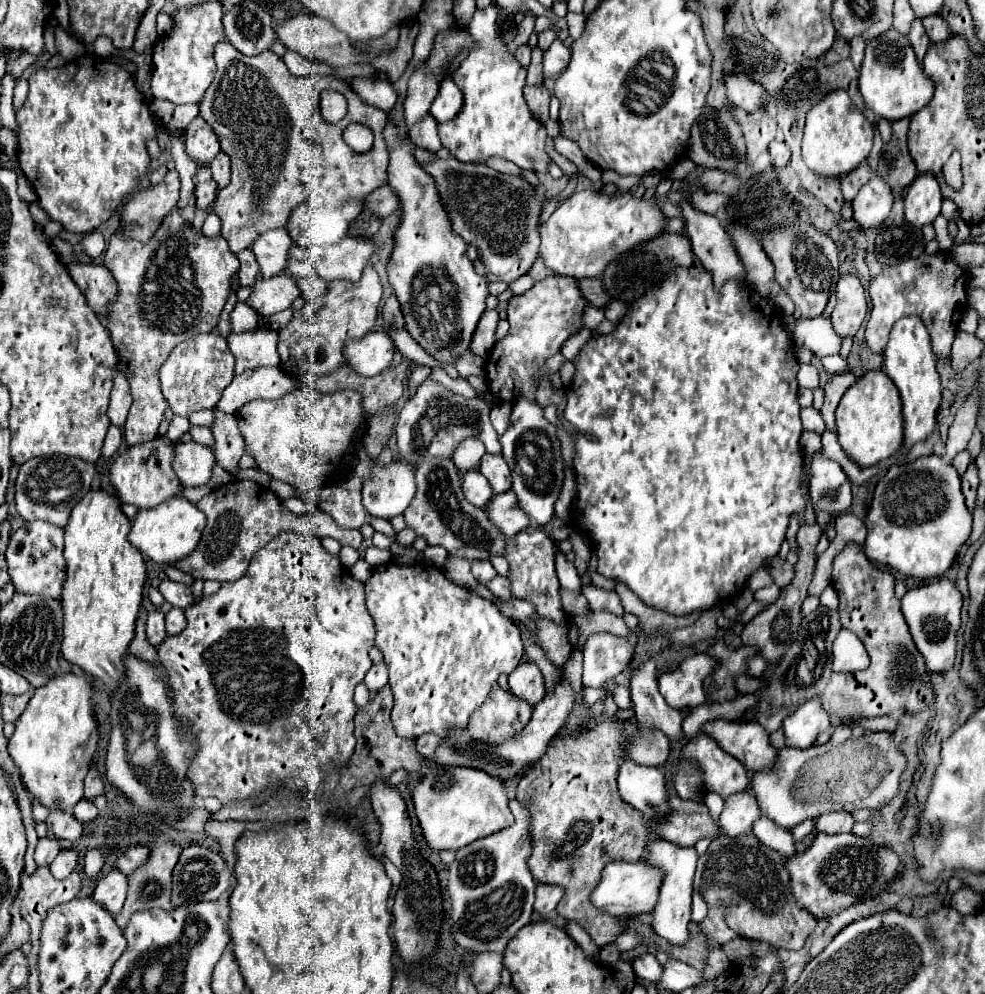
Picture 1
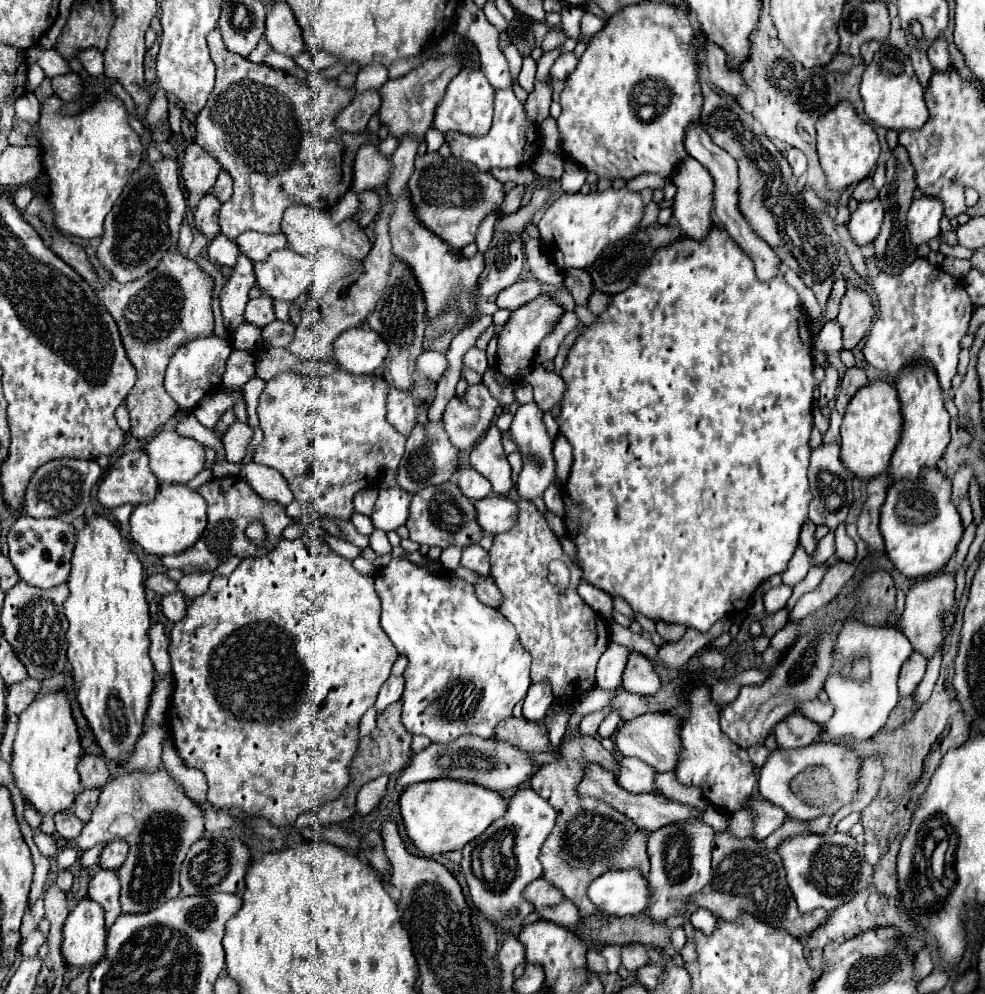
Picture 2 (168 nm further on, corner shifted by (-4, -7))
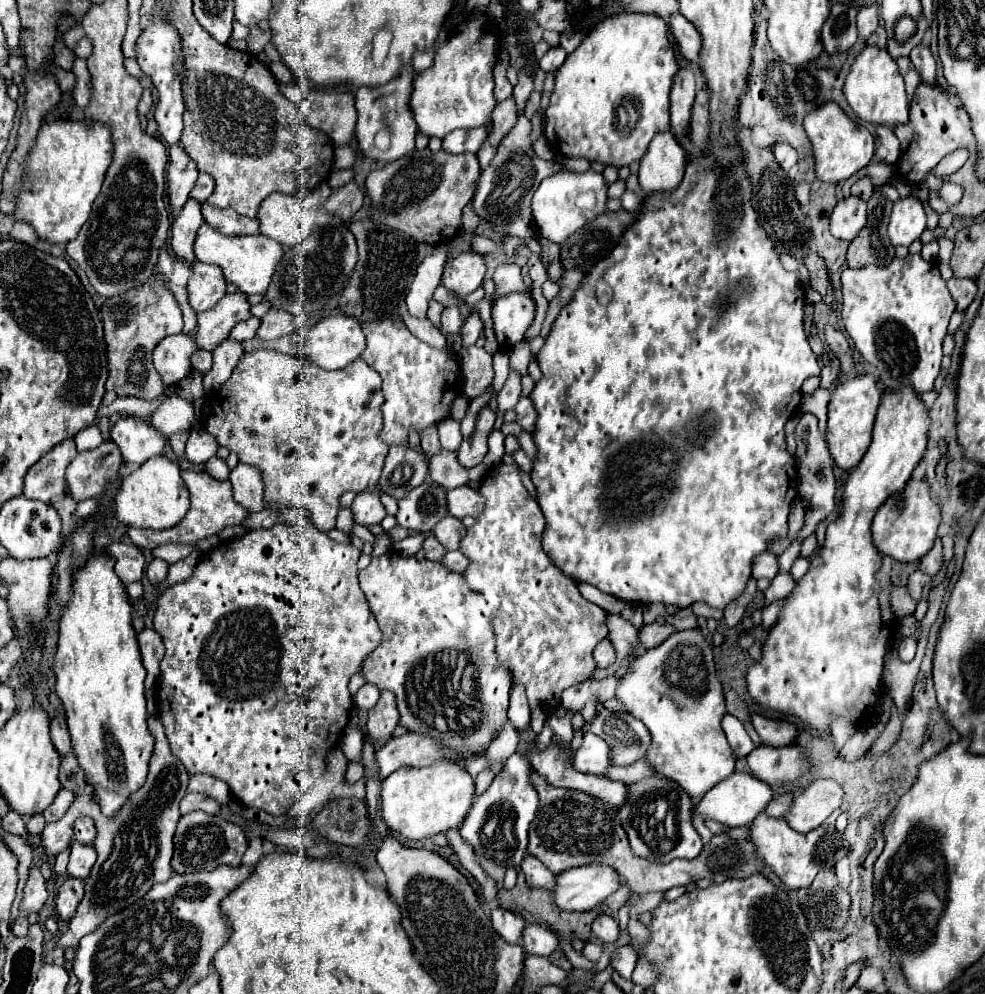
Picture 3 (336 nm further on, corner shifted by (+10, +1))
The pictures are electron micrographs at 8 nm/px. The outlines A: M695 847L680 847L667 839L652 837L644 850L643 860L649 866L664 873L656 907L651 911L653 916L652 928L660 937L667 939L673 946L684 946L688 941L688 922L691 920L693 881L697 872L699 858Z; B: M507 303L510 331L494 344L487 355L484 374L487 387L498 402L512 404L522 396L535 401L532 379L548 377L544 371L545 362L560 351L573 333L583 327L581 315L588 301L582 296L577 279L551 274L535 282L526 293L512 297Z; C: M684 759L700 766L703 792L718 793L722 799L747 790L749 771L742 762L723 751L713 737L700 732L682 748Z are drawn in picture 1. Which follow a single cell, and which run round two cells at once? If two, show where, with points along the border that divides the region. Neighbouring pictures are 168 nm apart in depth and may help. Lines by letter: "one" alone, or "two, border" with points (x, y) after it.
A: one
B: one
C: one

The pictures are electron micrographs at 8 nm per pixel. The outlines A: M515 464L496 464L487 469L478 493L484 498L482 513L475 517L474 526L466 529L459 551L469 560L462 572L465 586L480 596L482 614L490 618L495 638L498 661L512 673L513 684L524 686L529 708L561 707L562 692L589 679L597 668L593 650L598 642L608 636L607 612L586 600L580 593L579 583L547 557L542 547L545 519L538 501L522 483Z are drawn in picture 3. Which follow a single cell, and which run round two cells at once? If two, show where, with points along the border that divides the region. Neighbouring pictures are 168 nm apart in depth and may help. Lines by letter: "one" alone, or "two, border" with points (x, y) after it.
A: one

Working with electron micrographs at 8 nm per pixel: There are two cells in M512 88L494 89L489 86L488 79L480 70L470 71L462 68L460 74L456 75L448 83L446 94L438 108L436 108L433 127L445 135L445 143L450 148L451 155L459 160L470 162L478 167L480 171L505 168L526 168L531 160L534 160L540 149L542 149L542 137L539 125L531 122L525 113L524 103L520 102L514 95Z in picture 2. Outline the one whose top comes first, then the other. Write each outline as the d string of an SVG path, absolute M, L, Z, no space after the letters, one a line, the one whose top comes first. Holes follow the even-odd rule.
M463 67L460 74L448 83L446 94L436 108L433 127L444 135L451 131L469 134L469 136L484 135L490 130L493 121L494 94L495 89L489 86L488 79L482 71L478 69L470 71Z
M512 88L495 89L493 121L490 130L484 135L469 136L451 131L445 135L445 143L451 155L459 160L470 162L480 171L505 168L526 168L542 149L542 137L539 125L531 122L525 113L524 103L514 95Z

